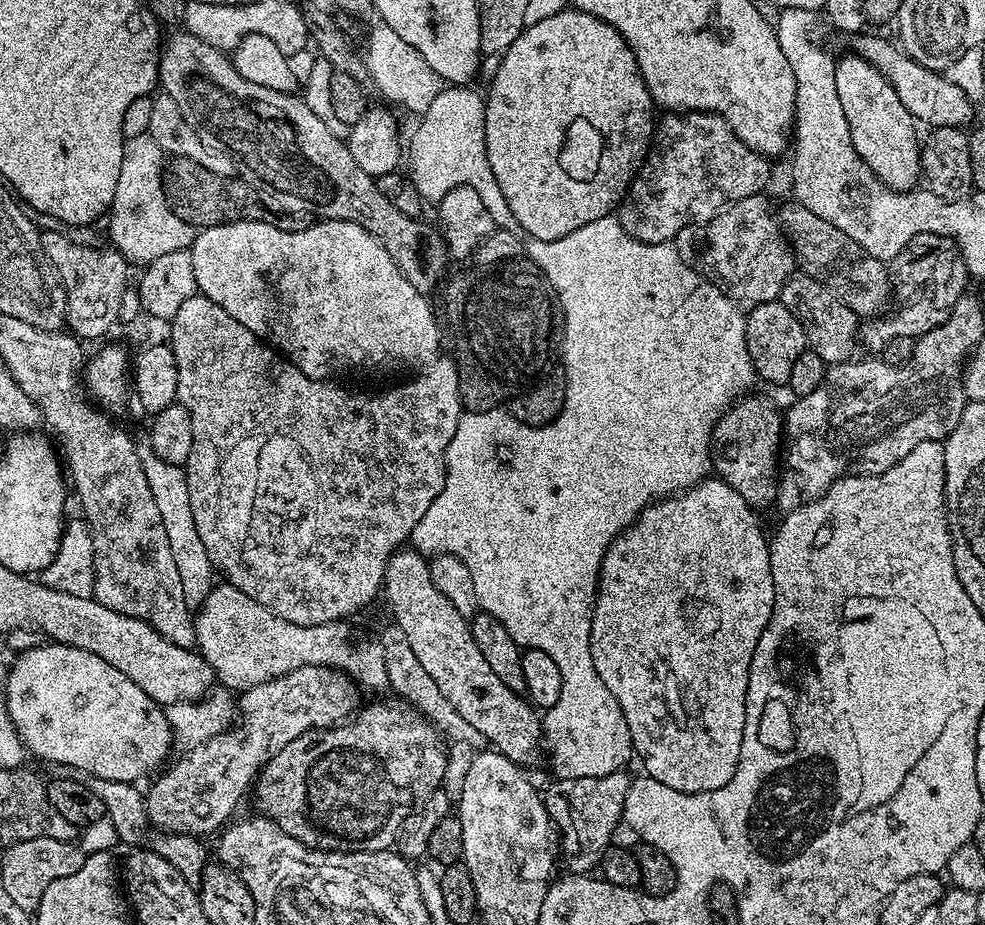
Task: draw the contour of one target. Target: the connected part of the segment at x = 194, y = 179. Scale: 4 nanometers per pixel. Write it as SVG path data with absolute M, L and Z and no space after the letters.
M179 158L169 159L163 169L164 197L182 218L182 222L192 225L199 230L229 224L239 220L268 220L270 212L264 207L259 197L245 180L235 176L223 176L220 172L211 172L211 167L203 164L195 164L193 160L182 160Z

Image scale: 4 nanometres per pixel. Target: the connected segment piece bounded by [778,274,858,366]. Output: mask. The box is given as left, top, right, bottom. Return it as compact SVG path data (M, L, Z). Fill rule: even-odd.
M793 274L782 286L778 299L782 306L786 306L786 310L790 310L790 314L794 314L794 318L798 318L798 322L802 322L808 339L808 348L814 354L818 354L818 358L822 358L825 364L829 366L846 364L853 359L852 351L855 350L856 344L858 348L858 317L854 310L850 310L850 306L846 306L839 300L836 293L826 290L822 282L814 282L814 278L803 274Z

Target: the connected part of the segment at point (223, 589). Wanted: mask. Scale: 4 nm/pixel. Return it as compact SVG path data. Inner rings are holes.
M227 582L217 583L208 593L208 597L195 613L194 627L196 629L195 647L204 661L212 667L213 677L219 683L221 680L225 684L221 685L228 690L253 688L264 684L267 680L273 680L275 676L285 676L287 672L292 672L304 664L324 666L334 656L333 649L330 647L329 633L327 636L324 633L327 631L323 627L303 628L285 620L278 620L274 613L266 610L266 606L254 602L246 594L242 594L242 590L238 590Z

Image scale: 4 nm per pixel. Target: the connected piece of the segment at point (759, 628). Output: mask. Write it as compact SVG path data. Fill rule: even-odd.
M705 478L693 488L655 504L649 504L624 531L610 542L600 563L600 574L604 578L604 592L596 590L596 606L592 610L592 633L590 634L590 654L594 670L621 707L630 726L632 751L644 763L643 771L662 786L679 792L709 792L718 790L734 778L742 754L742 738L746 730L748 704L748 678L752 673L752 659L760 647L760 640L768 631L768 623L775 611L776 587L770 570L770 540L760 529L760 520L752 505L738 494L724 480Z

